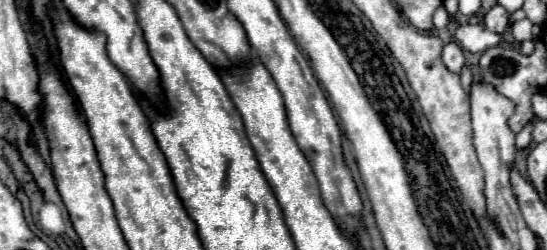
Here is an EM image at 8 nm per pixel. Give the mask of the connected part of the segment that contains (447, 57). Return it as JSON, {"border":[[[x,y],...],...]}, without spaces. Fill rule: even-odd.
{"border":[[[450,42],[444,46],[442,50],[442,62],[444,66],[452,72],[452,74],[460,74],[462,66],[464,66],[464,54],[462,48],[456,42]]]}

